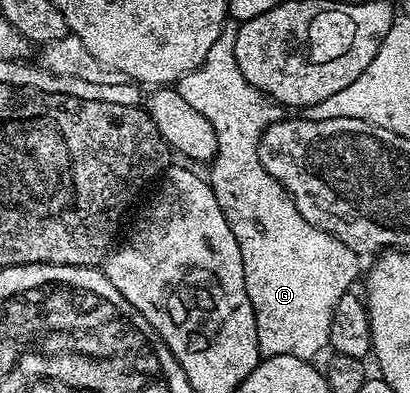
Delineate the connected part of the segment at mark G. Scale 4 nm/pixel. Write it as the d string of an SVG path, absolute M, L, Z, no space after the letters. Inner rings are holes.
M224 22L217 41L213 41L213 49L205 57L198 69L182 75L177 81L177 89L209 125L213 125L213 133L217 135L217 149L214 159L210 160L211 175L209 182L217 197L217 205L225 213L225 221L229 221L229 229L233 237L237 237L237 249L241 249L241 261L245 269L245 289L249 293L249 301L253 305L253 313L257 321L257 341L260 356L288 355L298 359L314 360L315 354L322 347L328 346L329 325L333 321L333 309L337 309L337 301L352 290L355 278L360 278L360 256L355 254L349 245L337 241L329 233L309 225L301 213L297 213L297 205L283 186L276 181L261 165L259 160L259 138L263 130L271 123L284 118L285 111L280 104L270 100L262 91L258 91L249 81L245 81L245 73L237 65L235 42L239 32L239 23Z

